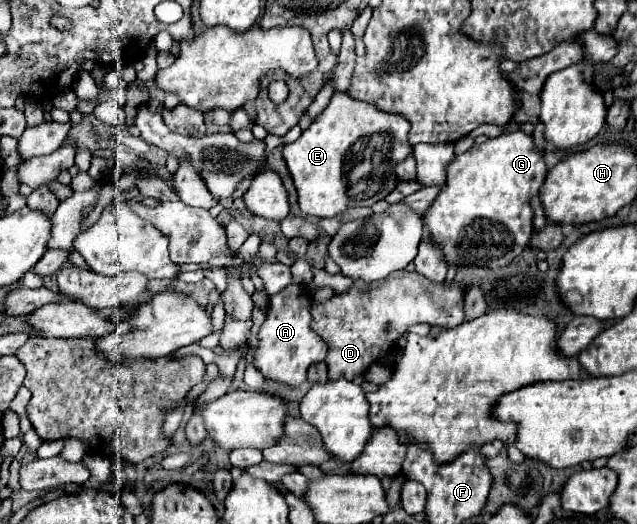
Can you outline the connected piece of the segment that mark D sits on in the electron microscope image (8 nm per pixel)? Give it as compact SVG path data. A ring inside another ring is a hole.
M398 271L378 283L354 281L346 293L336 293L324 303L312 305L312 327L328 341L328 377L344 375L348 381L364 375L366 369L384 357L396 341L416 323L456 327L464 317L464 287L458 283L430 283L416 271Z

